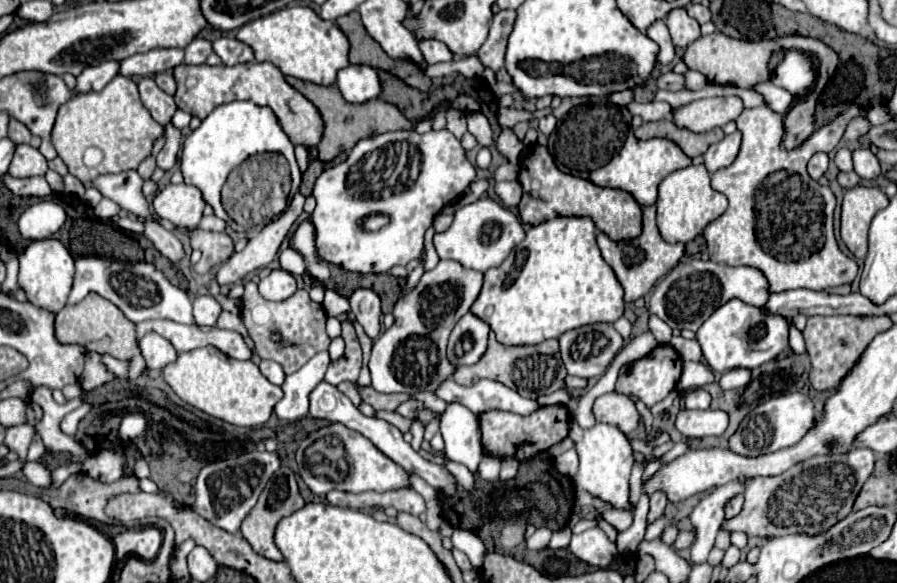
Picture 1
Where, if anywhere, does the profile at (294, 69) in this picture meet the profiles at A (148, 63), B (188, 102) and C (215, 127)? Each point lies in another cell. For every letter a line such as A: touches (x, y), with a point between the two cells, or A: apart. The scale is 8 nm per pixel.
A: apart
B: touches (274, 65)
C: apart

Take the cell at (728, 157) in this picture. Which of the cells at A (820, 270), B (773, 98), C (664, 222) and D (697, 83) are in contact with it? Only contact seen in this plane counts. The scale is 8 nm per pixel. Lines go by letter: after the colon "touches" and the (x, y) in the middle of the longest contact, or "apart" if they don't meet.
A: touches (736, 156)
B: apart
C: touches (707, 168)
D: apart

